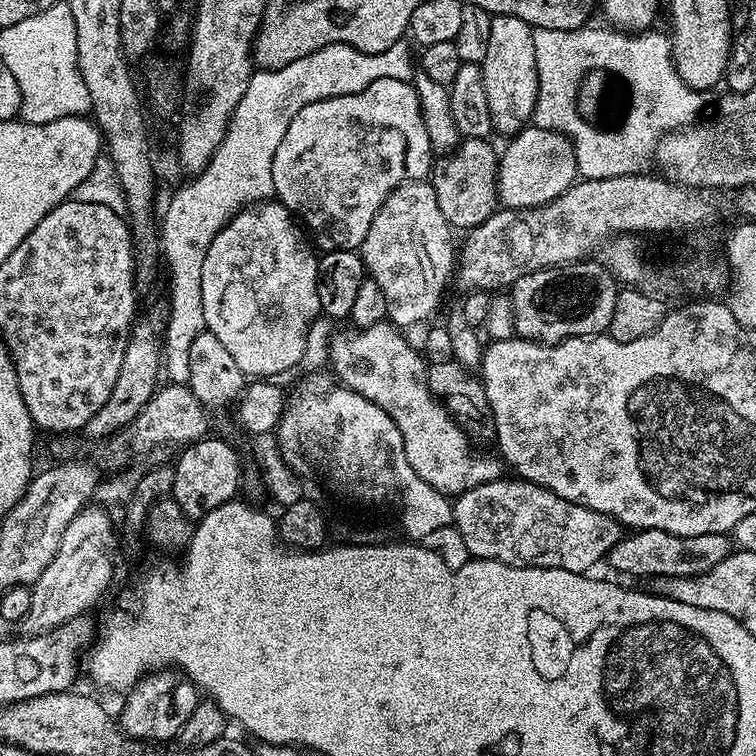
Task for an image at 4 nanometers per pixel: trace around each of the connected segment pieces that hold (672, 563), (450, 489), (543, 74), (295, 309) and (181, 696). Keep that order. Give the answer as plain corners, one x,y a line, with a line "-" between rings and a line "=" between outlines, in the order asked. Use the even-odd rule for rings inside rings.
642,528
625,535
608,551
606,564
628,576
697,576
722,562
733,551
734,544
725,533
679,536
657,528
=
391,322
365,328
344,327
348,328
333,331
328,341
328,359
330,368
336,371
335,379
376,403
394,420
405,443
406,458
418,478
449,498
479,484
501,479
501,461
495,455
472,448
468,433
430,390
425,357
419,352
420,357
408,345
404,337
407,335
401,329
=
585,26
574,30
532,29
534,58
538,66
538,98
531,123
546,130
560,132
572,141
577,170
585,180
618,178
635,172
647,173
648,163
653,163
660,139
667,132
687,128
690,123
689,117
684,116
676,116
673,120
660,120
664,116
664,108
700,108
704,104
703,98
700,97
703,95
676,69
676,63
672,61
672,42
665,33
663,36
662,33
656,32
657,30
645,30
633,34
611,26
592,27
-
599,71
605,74
613,72
614,75
621,76
628,87
628,109
624,112
624,121
617,128
599,128
598,125
591,124
587,120
589,117
581,109
580,85
589,72
=
279,202
248,205
210,242
200,283
204,328
226,346
245,377
274,378
299,365
310,326
321,315
319,265
305,229
=
153,670
143,676
123,697
124,709
118,712
118,723
127,736
145,742
172,742
179,737
186,718
194,714
198,703
197,685
179,670

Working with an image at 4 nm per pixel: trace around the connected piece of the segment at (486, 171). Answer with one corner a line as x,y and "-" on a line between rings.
461,139
455,150
439,157
432,165
430,183
438,208
453,229
471,230
479,226
492,212
497,211
496,183
499,178
498,152
488,145
487,139

